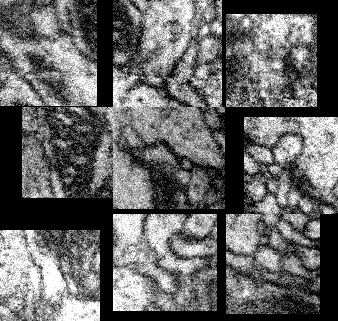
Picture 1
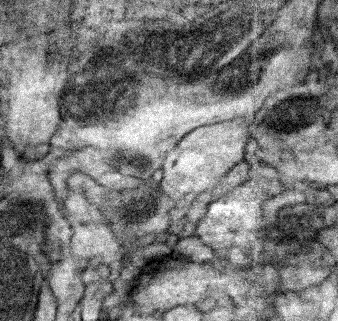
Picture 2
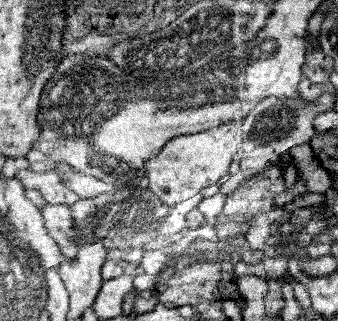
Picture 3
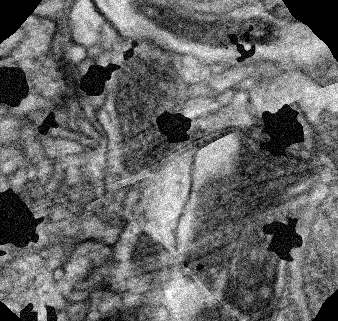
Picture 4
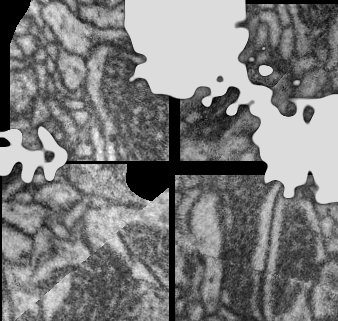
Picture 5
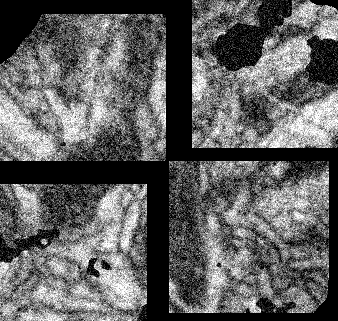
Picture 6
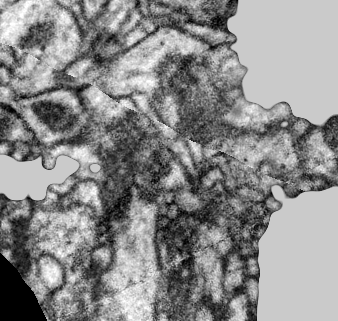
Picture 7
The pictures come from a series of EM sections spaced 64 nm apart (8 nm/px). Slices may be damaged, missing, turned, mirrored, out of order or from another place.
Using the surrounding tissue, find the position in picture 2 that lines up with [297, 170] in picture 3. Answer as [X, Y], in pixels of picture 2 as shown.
[282, 182]

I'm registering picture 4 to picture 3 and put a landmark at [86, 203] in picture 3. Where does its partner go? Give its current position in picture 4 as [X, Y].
[174, 100]

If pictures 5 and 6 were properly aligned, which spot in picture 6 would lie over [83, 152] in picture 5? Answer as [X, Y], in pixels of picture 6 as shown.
[233, 185]

